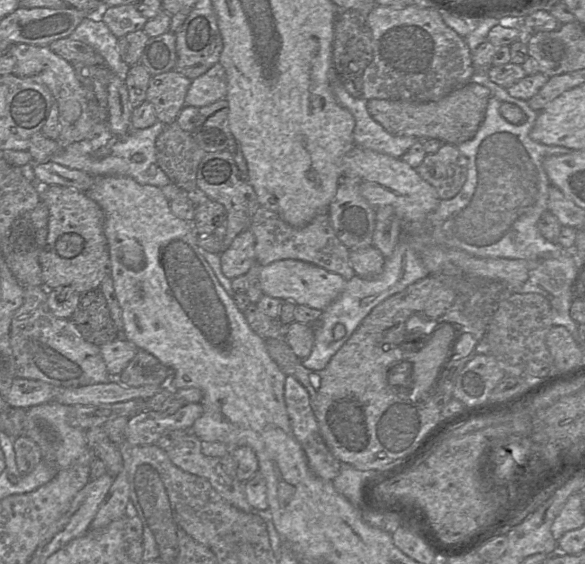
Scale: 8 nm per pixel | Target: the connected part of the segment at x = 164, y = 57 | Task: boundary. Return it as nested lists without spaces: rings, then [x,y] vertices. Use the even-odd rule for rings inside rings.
[[[170,30],[160,36],[150,37],[140,64],[153,76],[175,69],[177,62],[176,35]]]

